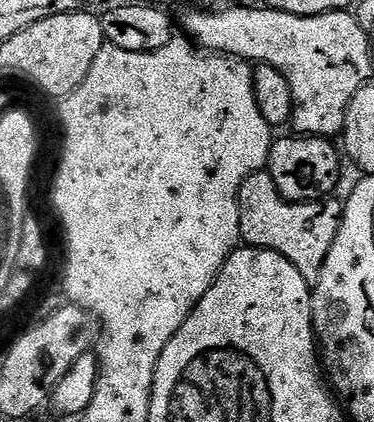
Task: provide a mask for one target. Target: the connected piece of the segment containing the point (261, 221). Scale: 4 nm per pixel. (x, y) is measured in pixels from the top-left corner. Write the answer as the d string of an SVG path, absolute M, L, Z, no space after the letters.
M266 171L252 173L240 188L241 242L254 249L269 249L290 259L290 263L302 271L302 279L306 279L309 287L314 287L322 275L326 255L330 255L330 246L334 243L334 235L338 235L343 218L343 204L336 199L287 201Z

